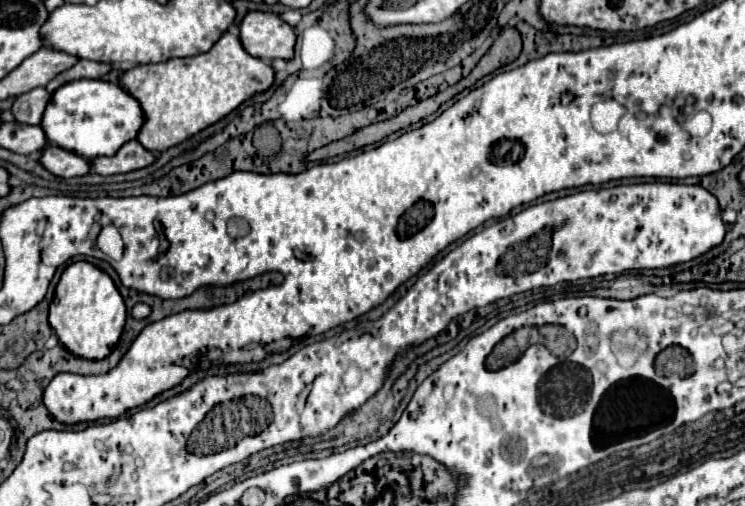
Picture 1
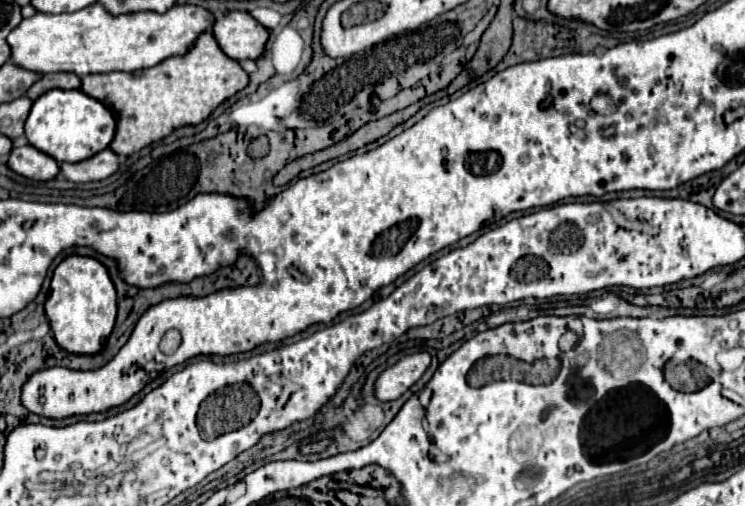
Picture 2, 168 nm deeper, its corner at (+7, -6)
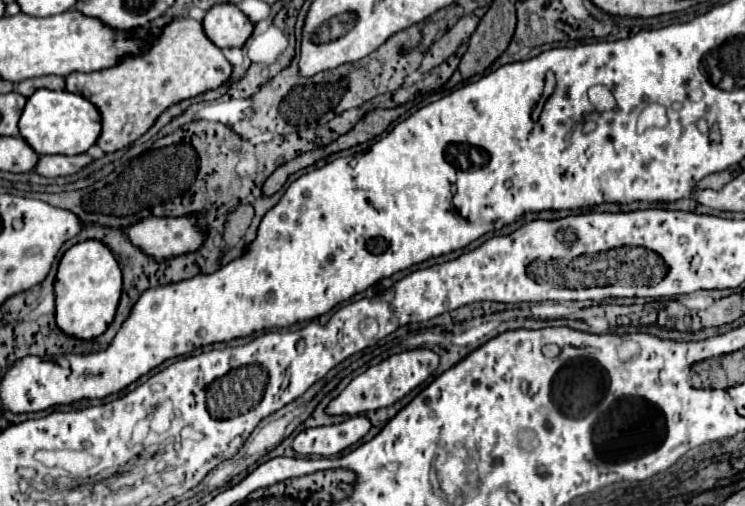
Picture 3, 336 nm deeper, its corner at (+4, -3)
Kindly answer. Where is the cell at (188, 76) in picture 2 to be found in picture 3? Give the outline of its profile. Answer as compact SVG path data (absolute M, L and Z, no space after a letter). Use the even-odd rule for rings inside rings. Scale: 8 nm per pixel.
M173 19L145 55L125 57L117 67L111 69L71 73L65 77L65 89L83 95L99 109L103 131L97 139L97 145L105 153L115 153L119 149L127 149L133 141L147 133L167 107L221 87L231 79L231 71L231 63L205 35L199 21Z

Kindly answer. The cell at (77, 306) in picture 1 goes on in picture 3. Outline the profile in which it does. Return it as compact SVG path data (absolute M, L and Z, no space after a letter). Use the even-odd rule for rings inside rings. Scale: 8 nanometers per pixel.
M101 241L73 245L59 261L55 279L57 327L69 337L97 339L111 325L121 297L121 269L113 253Z

